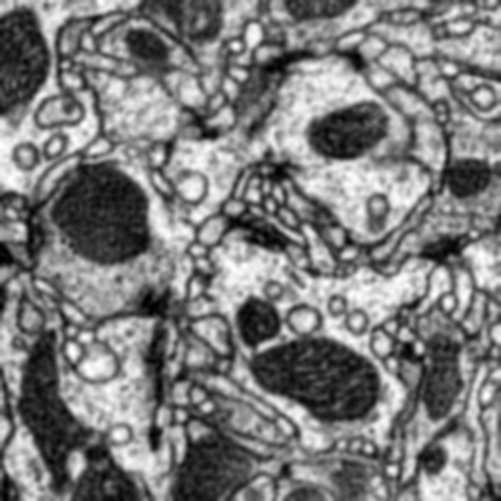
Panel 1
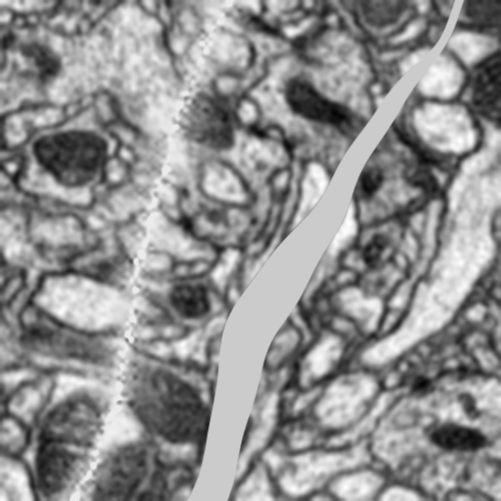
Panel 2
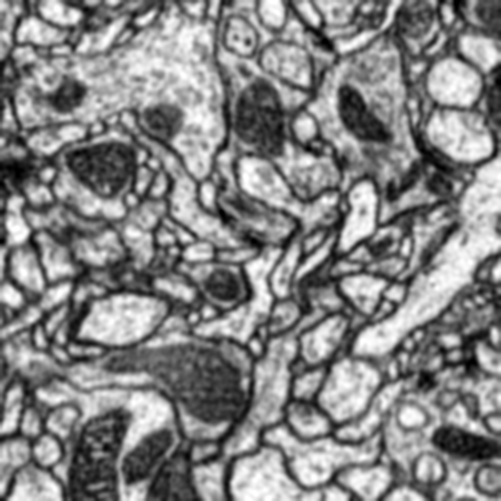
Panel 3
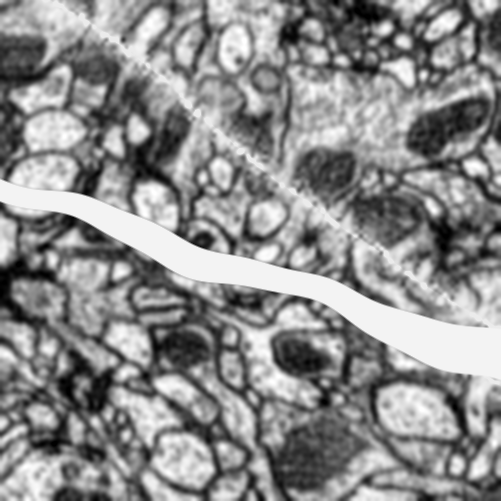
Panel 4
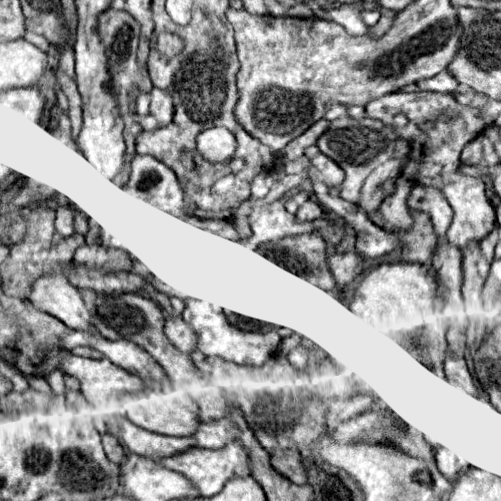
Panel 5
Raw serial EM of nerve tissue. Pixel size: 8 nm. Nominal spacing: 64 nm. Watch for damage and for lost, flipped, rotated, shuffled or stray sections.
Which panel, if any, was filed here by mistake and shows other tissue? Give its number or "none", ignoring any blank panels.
1

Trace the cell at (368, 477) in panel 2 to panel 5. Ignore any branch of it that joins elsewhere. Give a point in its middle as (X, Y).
(155, 487)

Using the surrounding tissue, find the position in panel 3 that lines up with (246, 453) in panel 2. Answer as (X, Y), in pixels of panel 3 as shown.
(256, 426)

